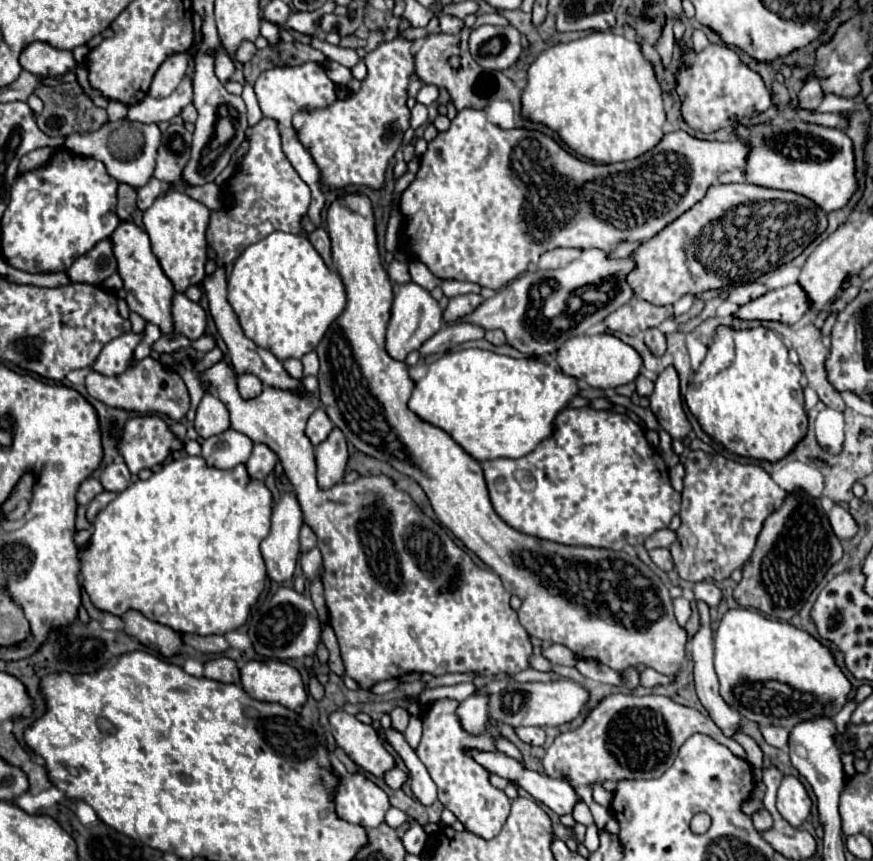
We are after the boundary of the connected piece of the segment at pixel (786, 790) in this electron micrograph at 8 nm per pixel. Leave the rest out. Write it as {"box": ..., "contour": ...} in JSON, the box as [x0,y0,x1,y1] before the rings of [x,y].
{"box":[776,776,812,826],"contour":[[[784,776],[782,784],[778,786],[776,808],[792,826],[800,826],[810,816],[812,800],[796,776]]]}

